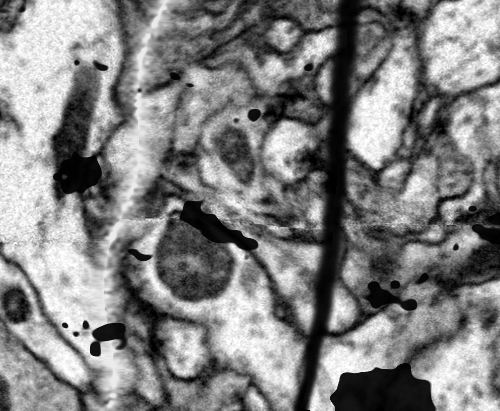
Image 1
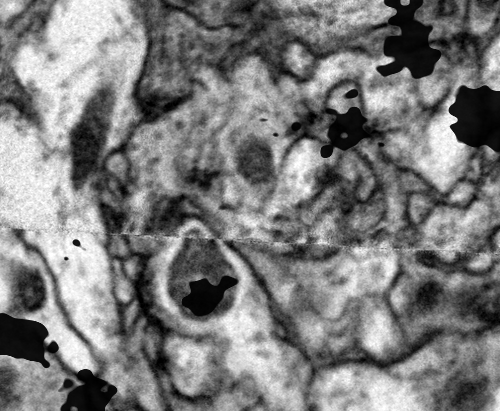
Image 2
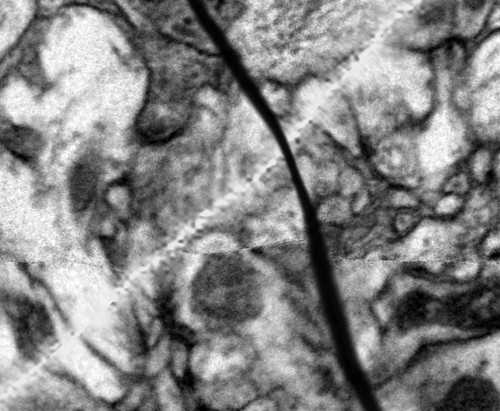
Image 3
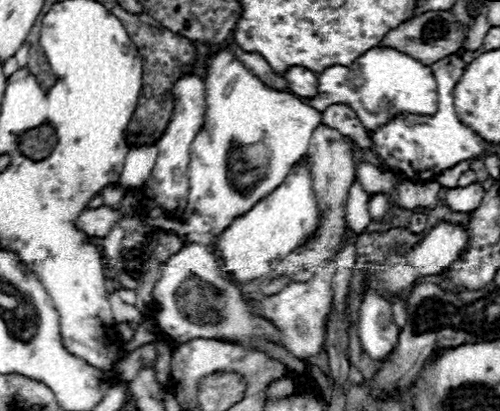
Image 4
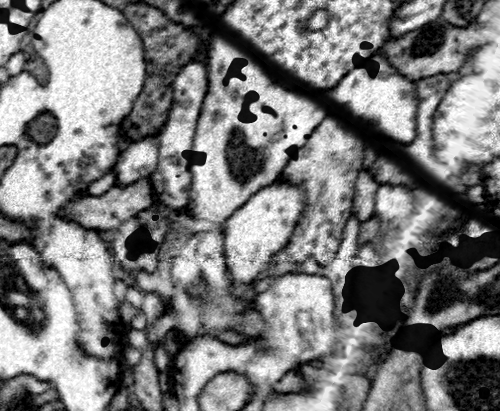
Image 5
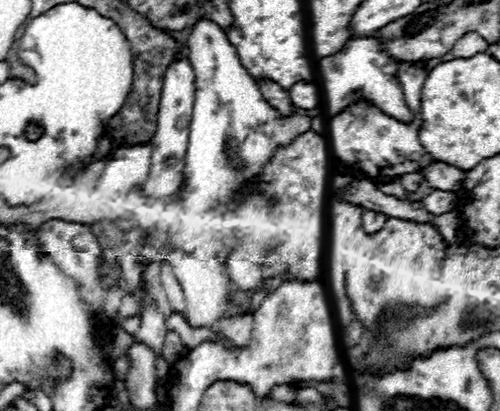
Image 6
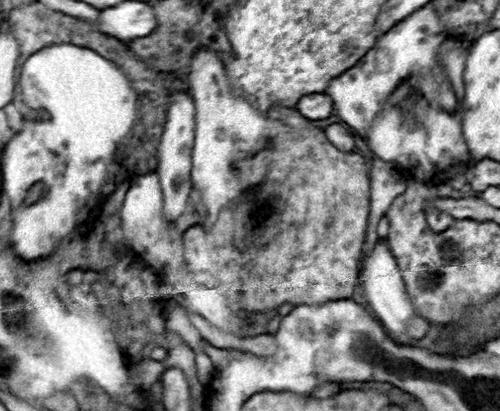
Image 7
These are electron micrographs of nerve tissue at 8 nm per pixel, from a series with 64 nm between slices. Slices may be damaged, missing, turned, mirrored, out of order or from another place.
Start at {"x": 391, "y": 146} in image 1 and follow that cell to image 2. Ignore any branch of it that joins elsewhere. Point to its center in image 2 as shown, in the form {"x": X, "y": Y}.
{"x": 440, "y": 144}

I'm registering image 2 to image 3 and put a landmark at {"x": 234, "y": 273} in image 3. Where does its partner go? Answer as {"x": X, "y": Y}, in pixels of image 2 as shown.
{"x": 209, "y": 261}

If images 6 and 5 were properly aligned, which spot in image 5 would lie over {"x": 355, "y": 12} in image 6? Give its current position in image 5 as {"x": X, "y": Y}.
{"x": 377, "y": 19}

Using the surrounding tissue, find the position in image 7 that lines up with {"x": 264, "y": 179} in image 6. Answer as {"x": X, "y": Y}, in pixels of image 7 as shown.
{"x": 282, "y": 199}

